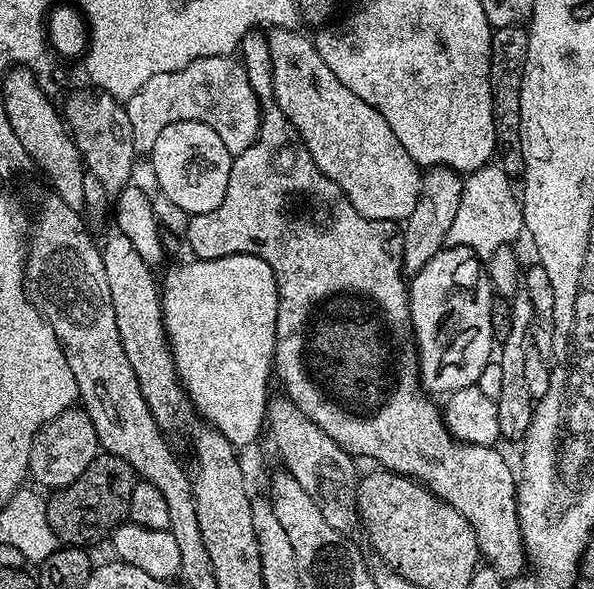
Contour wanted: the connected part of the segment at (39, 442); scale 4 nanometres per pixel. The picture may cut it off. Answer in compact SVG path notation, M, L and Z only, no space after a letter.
M73 405L38 429L30 445L28 473L31 482L41 483L36 485L47 489L70 485L78 481L82 473L86 473L90 461L94 461L101 451L98 433L94 433L94 421L90 421L90 417L79 406Z

